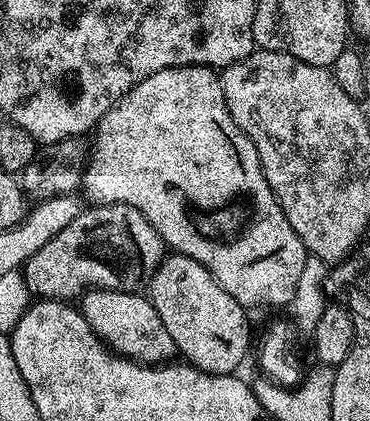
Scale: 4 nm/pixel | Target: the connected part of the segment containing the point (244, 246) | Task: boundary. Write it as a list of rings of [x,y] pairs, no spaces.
[[[176,65],[174,69],[157,71],[157,75],[149,75],[141,83],[137,83],[129,92],[121,98],[113,109],[110,109],[98,123],[94,130],[93,138],[97,141],[97,149],[90,156],[86,173],[83,176],[82,188],[88,189],[99,203],[114,203],[116,205],[128,205],[137,207],[145,219],[161,235],[164,246],[168,250],[184,253],[197,263],[201,263],[237,299],[237,303],[244,307],[251,305],[283,305],[290,306],[291,300],[295,298],[297,291],[297,279],[301,279],[301,271],[305,271],[305,263],[308,259],[308,252],[301,243],[297,231],[289,227],[289,219],[281,207],[281,203],[275,197],[275,193],[269,187],[269,183],[263,174],[263,168],[257,155],[257,147],[248,139],[241,127],[233,123],[233,115],[229,115],[229,107],[225,103],[223,88],[219,82],[220,74],[207,65]]]

